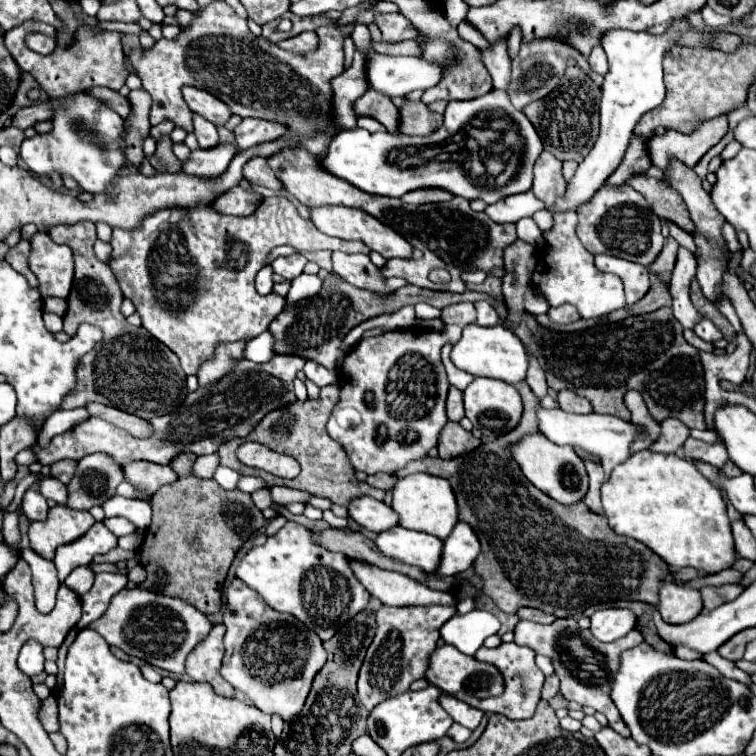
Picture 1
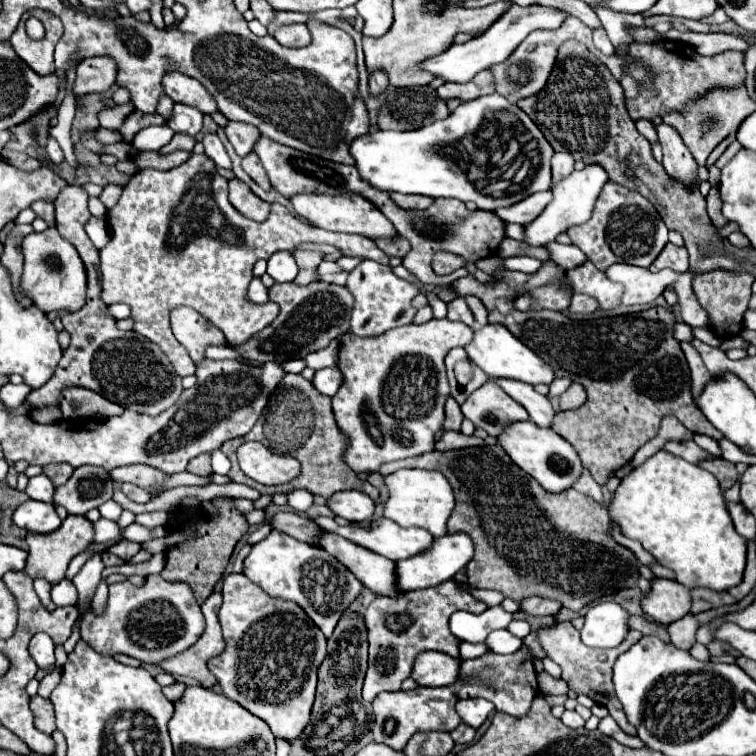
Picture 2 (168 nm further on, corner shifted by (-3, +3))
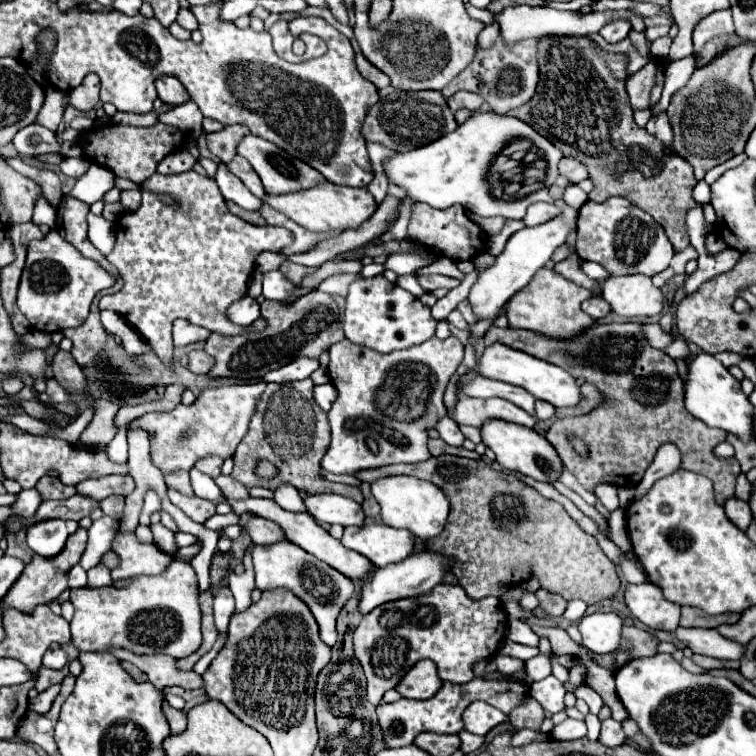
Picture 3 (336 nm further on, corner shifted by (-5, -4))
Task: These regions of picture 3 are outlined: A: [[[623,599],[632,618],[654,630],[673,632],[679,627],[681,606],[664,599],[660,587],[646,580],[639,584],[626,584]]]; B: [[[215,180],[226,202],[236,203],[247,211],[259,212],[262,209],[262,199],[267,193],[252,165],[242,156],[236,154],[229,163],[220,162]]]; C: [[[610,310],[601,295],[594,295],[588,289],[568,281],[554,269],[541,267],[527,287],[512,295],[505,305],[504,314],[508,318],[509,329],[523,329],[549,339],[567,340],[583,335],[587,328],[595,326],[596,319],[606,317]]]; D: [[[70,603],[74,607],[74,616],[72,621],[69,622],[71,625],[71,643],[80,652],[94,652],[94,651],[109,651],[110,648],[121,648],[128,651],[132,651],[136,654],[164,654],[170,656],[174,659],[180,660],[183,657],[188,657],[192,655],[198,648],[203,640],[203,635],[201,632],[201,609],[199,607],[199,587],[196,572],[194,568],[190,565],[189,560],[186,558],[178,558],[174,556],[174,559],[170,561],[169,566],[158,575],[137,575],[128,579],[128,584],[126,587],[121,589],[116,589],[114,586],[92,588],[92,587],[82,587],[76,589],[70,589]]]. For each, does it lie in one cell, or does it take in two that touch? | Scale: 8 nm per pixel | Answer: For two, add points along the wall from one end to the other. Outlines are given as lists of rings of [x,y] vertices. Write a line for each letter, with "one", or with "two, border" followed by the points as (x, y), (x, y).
A: one
B: two, border (226, 164), (225, 166), (253, 194), (261, 199)
C: two, border (594, 295), (587, 298), (580, 305), (594, 320)
D: one

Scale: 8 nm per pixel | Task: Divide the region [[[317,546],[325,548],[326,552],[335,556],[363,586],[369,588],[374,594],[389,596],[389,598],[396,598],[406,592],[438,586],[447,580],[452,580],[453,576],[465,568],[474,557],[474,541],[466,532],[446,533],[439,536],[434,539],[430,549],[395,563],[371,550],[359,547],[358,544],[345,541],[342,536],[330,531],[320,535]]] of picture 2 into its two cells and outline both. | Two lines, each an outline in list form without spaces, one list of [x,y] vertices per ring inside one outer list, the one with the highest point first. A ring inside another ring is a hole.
[[[325,531],[320,535],[317,546],[325,548],[342,562],[363,586],[377,596],[400,596],[396,590],[395,563],[371,550],[361,548],[358,544],[345,541],[339,534]]]
[[[466,532],[446,533],[434,539],[430,549],[423,550],[417,556],[395,562],[396,590],[400,594],[430,588],[452,580],[453,576],[468,565],[474,557],[474,541]]]

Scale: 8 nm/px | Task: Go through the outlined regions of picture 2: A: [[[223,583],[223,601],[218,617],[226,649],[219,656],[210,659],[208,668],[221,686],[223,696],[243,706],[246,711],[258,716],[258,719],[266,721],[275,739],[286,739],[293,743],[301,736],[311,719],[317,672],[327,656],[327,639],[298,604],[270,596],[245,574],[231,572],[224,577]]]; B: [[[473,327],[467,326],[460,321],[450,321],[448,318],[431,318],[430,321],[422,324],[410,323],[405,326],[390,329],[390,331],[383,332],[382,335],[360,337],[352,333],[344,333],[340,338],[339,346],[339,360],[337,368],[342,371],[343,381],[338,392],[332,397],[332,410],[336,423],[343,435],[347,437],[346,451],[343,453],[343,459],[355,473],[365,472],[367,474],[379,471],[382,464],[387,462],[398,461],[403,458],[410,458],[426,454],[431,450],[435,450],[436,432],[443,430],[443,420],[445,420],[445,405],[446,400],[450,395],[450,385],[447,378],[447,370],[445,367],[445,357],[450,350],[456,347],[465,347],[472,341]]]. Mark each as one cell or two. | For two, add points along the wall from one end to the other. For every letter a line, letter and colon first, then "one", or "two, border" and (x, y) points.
A: one
B: one

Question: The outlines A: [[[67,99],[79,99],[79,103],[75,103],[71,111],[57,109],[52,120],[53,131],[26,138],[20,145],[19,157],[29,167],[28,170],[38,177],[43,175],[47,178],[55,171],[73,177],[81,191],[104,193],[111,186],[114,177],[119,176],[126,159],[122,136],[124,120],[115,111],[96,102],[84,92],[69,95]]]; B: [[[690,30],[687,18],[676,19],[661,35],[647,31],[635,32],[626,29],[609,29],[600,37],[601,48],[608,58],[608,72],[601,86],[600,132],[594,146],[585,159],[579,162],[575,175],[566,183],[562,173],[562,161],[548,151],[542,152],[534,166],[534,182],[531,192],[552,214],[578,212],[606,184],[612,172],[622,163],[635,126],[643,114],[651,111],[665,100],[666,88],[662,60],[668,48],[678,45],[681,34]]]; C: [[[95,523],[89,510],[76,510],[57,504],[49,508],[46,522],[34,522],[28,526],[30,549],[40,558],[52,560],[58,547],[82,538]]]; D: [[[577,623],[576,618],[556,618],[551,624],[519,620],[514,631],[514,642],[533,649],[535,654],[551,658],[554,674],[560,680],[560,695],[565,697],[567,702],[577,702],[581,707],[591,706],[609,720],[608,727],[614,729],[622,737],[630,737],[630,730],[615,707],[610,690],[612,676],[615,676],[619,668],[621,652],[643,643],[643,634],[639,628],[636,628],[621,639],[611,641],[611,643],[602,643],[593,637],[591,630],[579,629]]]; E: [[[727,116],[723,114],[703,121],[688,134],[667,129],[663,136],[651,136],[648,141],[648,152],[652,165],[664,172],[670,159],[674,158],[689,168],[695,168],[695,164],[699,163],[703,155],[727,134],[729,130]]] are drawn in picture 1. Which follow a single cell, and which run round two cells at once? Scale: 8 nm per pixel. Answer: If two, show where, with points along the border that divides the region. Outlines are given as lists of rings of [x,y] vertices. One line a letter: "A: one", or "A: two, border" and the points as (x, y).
A: one
B: two, border (566, 183), (562, 193), (549, 208)
C: one
D: one
E: one

